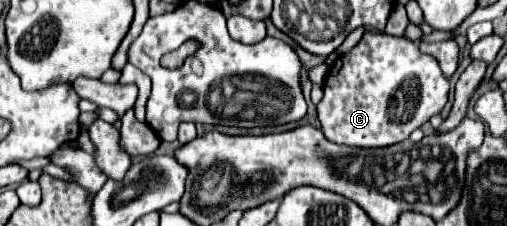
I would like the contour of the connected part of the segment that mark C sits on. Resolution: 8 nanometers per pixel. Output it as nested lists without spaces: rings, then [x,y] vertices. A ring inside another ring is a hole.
[[[367,30],[351,52],[335,60],[325,76],[323,92],[317,116],[327,140],[359,148],[385,148],[407,140],[413,130],[443,110],[449,82],[435,58],[423,54],[409,38]]]

